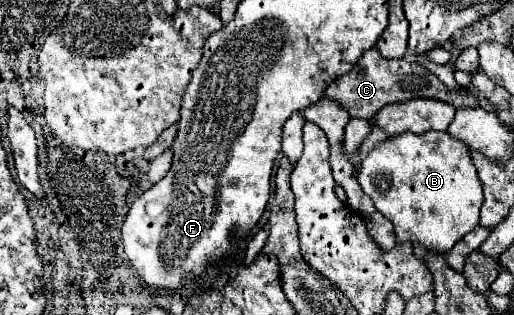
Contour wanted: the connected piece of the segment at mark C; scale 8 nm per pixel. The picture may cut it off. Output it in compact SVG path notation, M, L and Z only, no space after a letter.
M377 48L367 50L361 60L353 66L351 72L339 76L327 90L325 96L337 100L341 106L347 108L351 118L371 118L375 112L379 112L385 104L391 102L401 102L401 100L411 100L411 98L437 98L449 104L455 104L457 108L477 108L479 106L479 98L473 96L469 90L449 90L447 96L447 86L435 76L431 74L427 68L423 68L417 62L399 58L399 60L387 60L379 54Z

